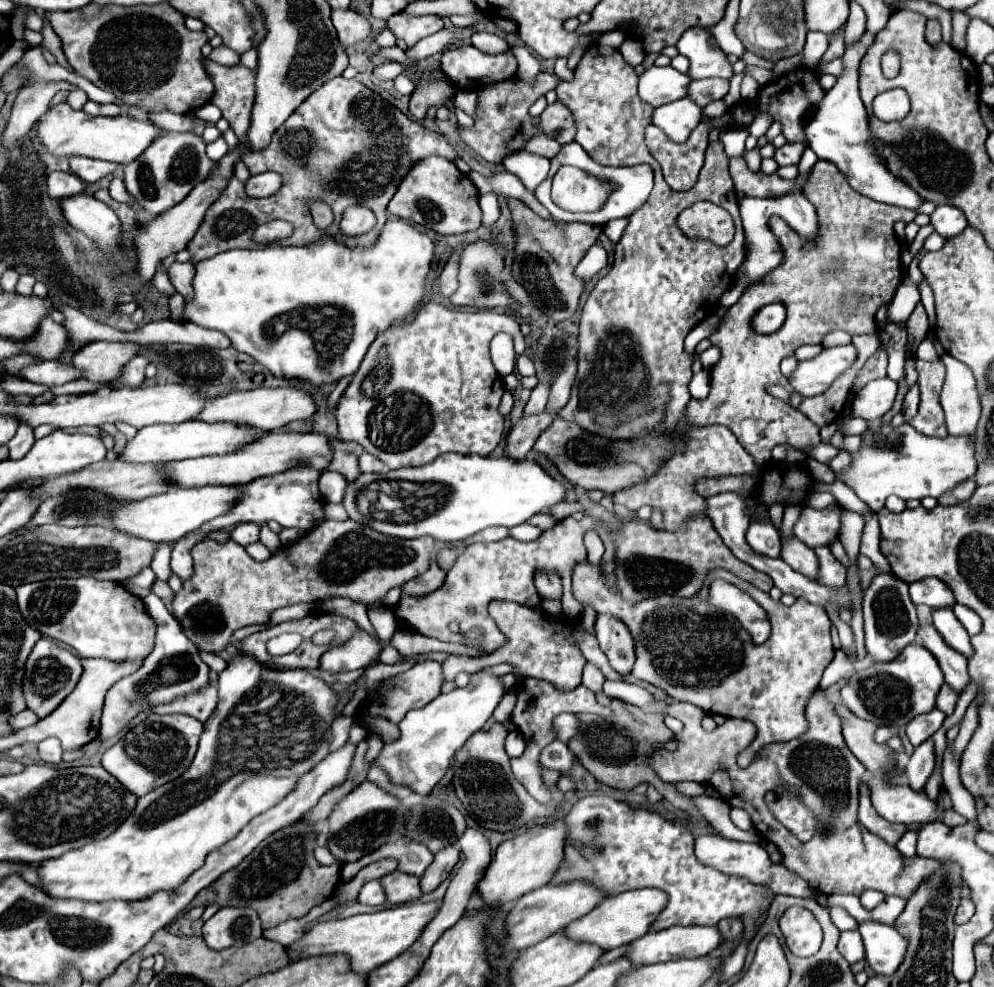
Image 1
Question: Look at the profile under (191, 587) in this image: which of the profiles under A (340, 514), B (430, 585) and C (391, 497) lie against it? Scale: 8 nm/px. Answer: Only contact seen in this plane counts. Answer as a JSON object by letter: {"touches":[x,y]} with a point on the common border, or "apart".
{"A":{"touches":[337,520]},"B":{"touches":[420,574]},"C":{"touches":[388,534]}}

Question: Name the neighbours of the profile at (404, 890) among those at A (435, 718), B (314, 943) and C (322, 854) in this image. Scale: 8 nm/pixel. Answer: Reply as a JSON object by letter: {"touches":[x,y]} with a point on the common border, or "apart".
{"A":"apart","B":{"touches":[402,903]},"C":"apart"}

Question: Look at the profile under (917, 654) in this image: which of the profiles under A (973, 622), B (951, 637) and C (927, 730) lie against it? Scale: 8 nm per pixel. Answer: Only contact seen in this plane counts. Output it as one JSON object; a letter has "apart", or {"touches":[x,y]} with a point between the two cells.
{"A":"apart","B":"apart","C":{"touches":[920,714]}}

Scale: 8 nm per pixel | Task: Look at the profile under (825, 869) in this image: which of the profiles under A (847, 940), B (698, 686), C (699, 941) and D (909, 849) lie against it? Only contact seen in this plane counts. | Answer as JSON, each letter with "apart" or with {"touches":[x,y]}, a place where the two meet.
{"A":"apart","B":{"touches":[769,743]},"C":"apart","D":{"touches":[902,854]}}

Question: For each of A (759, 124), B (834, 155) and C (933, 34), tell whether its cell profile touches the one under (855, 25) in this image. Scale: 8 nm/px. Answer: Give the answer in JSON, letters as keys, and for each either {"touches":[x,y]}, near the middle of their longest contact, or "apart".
{"A":"apart","B":{"touches":[856,39]},"C":"apart"}

